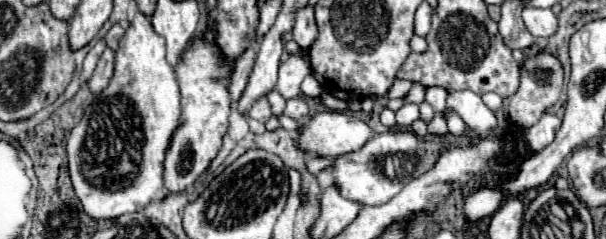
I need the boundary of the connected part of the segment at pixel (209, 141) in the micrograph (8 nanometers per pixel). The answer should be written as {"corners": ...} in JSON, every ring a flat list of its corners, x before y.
{"corners":[[206,29,202,39,190,43,190,47,182,53,176,75,182,93,182,115,180,125,174,131,172,143,166,151,164,187,168,187,170,193,186,193,186,189,196,183,196,179,208,169,210,161,218,155,222,137,228,129,228,79,232,75,232,69,220,63,220,51,214,45,214,29]]}

